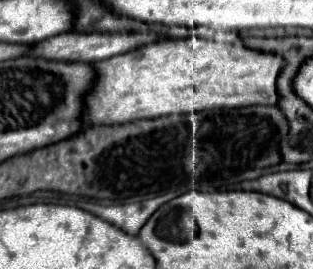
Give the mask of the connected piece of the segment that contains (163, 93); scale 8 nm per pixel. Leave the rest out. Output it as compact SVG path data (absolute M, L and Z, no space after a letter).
M199 36L159 40L95 64L99 76L97 86L85 100L85 126L121 124L211 108L277 104L279 92L275 82L283 64L283 58L273 52L219 44Z

